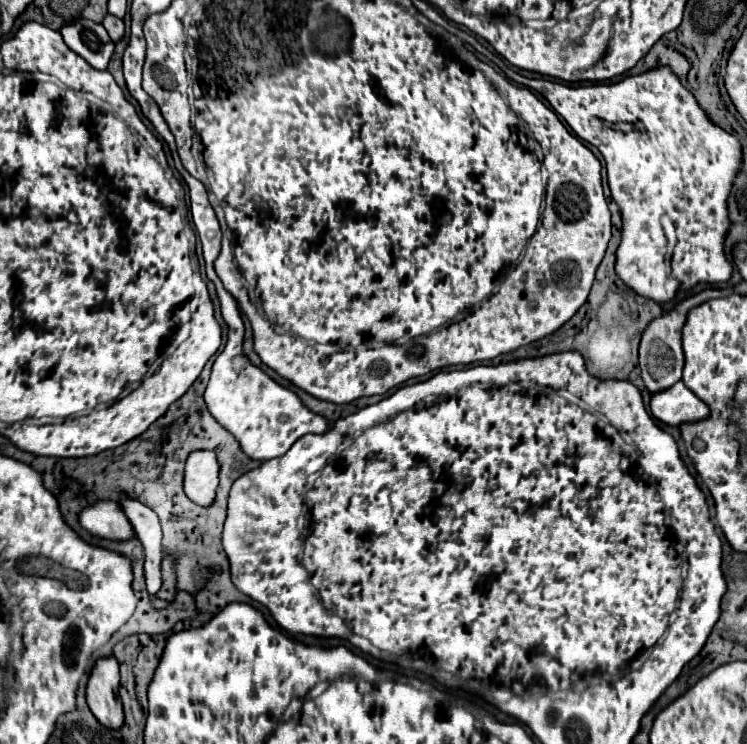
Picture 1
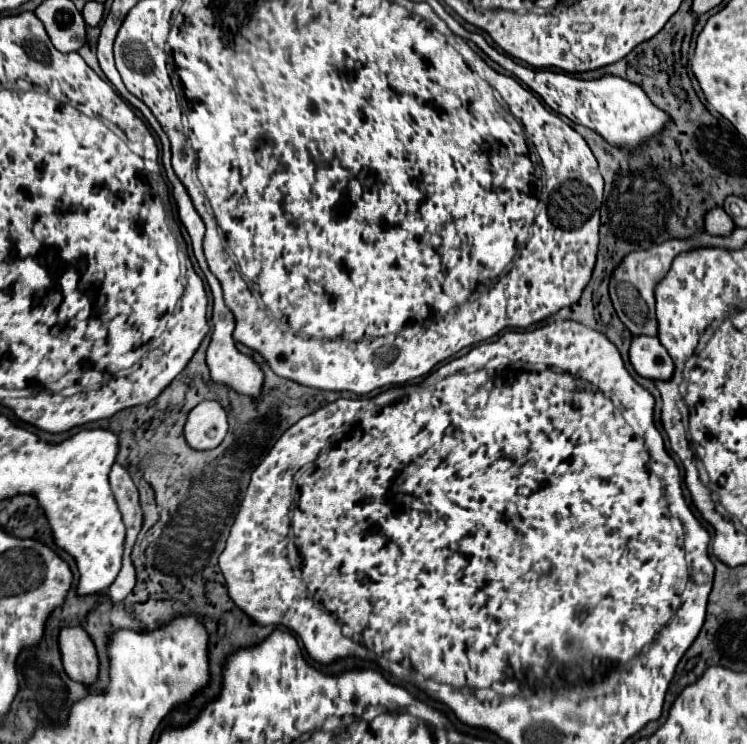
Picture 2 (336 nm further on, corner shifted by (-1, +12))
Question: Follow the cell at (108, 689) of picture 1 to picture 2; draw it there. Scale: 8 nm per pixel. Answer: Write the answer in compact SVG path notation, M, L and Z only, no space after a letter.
M81 626L63 628L59 648L67 676L81 684L95 684L99 678L99 656L95 644Z

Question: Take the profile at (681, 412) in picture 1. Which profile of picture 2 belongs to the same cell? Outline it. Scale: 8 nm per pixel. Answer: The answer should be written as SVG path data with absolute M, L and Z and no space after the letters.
M651 336L633 338L629 358L635 372L647 380L667 382L673 378L675 364L669 352L663 348L663 344L657 338L651 338Z

